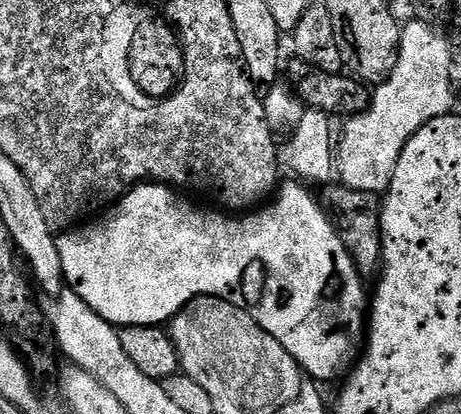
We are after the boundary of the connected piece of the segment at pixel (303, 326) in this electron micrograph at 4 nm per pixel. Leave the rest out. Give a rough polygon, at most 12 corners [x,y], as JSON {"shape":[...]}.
{"shape":[[291,180],[242,216],[132,186],[56,237],[116,328],[201,296],[342,379],[369,290]]}

